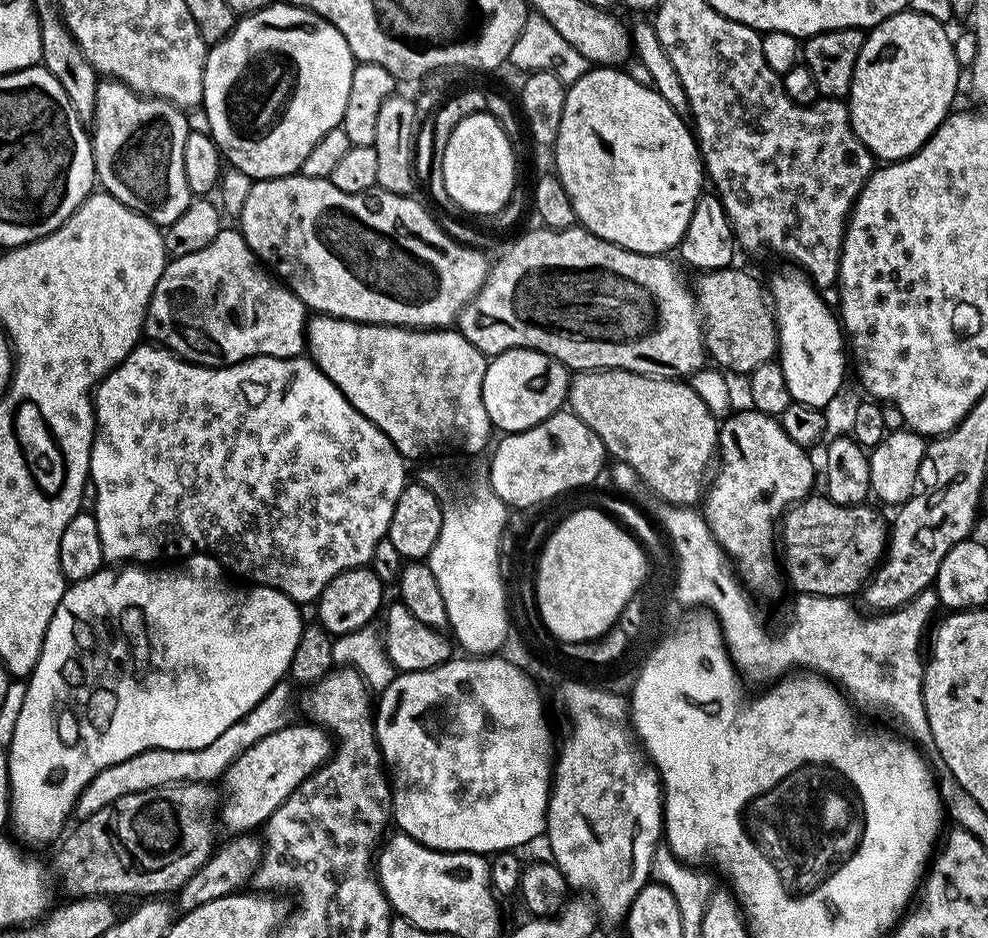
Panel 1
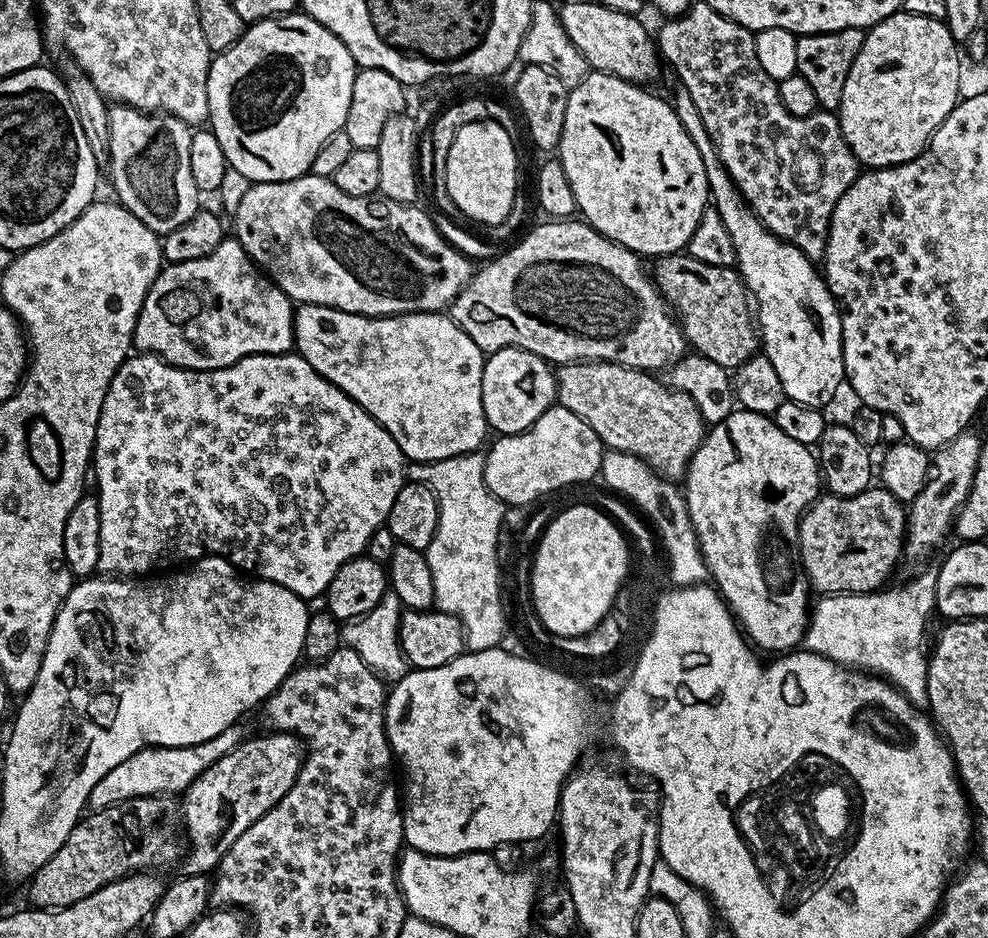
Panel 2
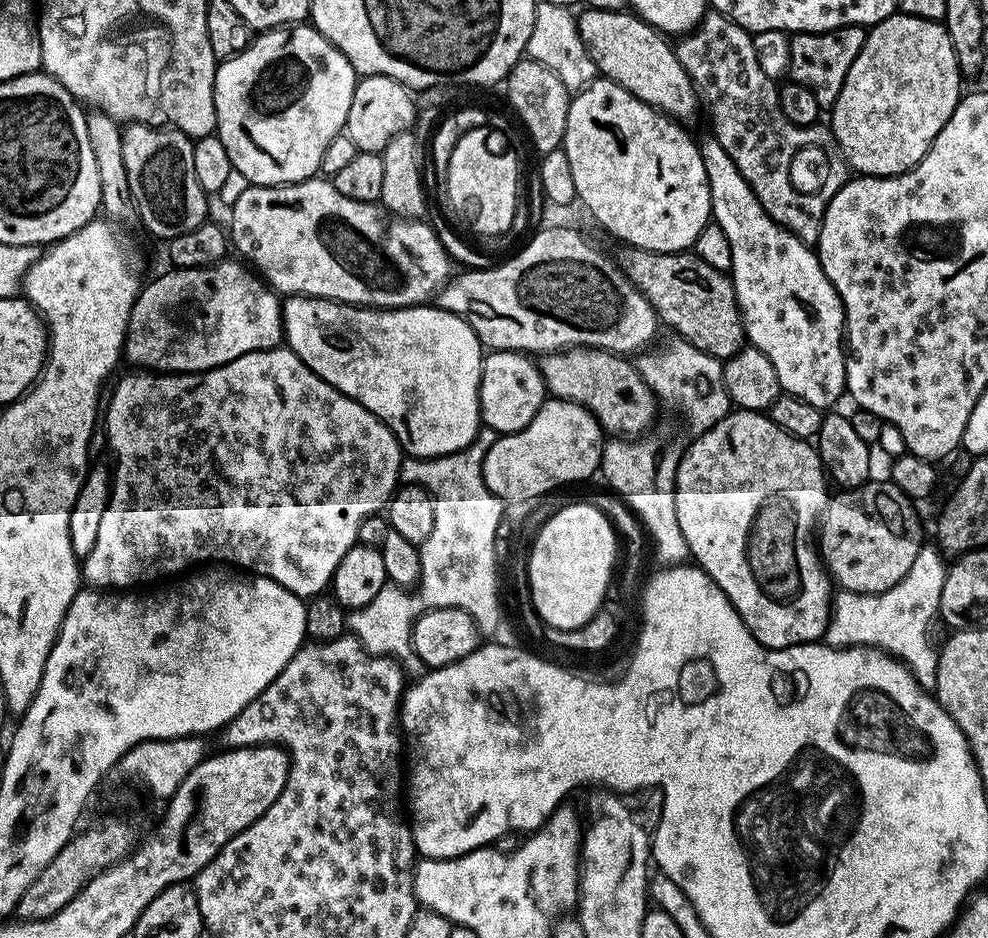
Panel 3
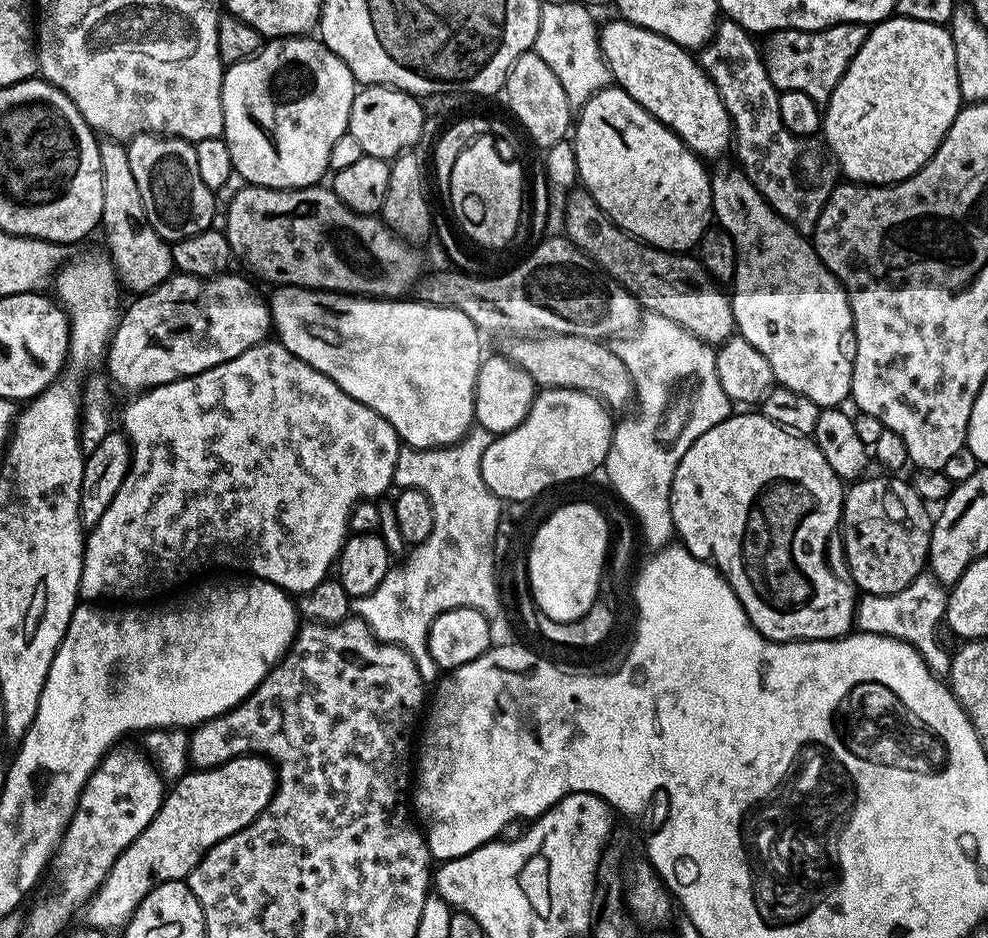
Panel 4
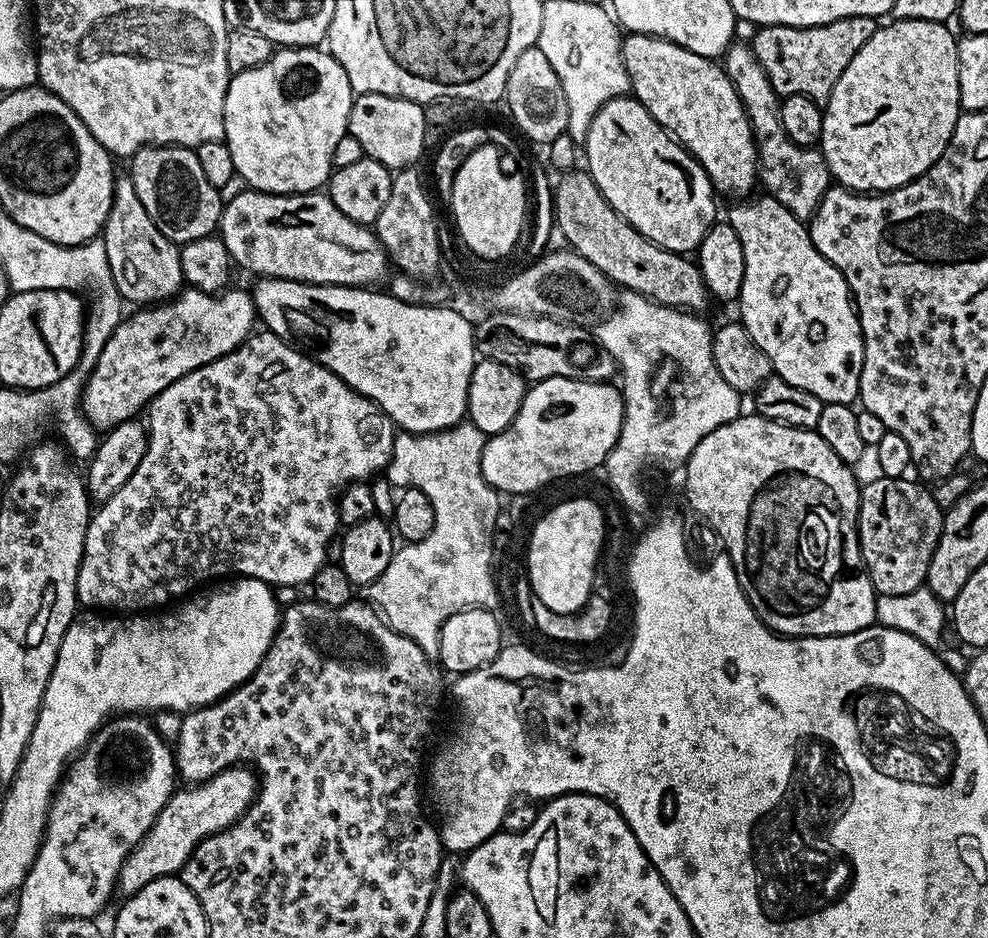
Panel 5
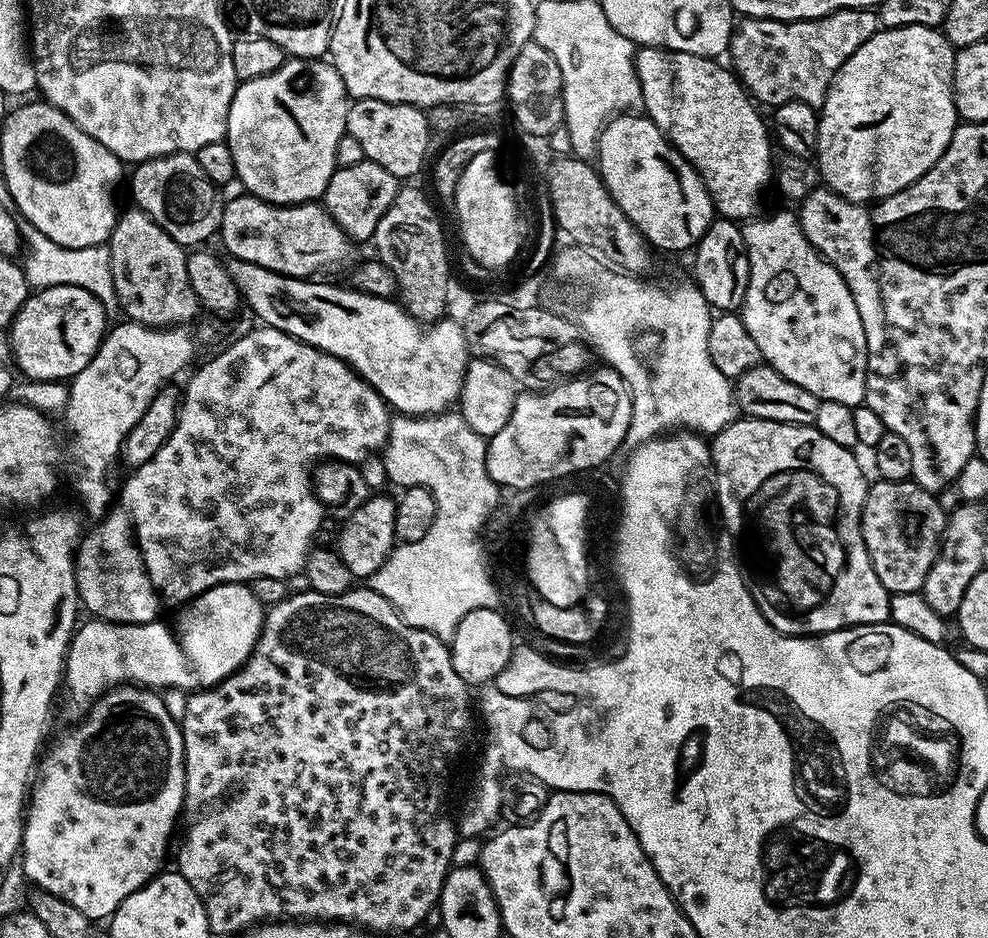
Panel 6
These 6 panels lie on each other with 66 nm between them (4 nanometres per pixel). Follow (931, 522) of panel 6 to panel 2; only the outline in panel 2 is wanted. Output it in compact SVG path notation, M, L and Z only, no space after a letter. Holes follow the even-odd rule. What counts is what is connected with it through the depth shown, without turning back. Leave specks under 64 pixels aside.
M873 486L865 490L862 494L853 496L834 496L831 494L821 494L809 506L800 518L800 526L796 529L795 547L798 549L798 559L800 567L803 568L805 576L808 578L809 585L813 589L817 588L820 594L839 594L841 592L874 592L883 589L889 583L892 571L896 568L896 563L901 563L904 554L904 537L906 535L906 508L901 501L894 498L882 486Z

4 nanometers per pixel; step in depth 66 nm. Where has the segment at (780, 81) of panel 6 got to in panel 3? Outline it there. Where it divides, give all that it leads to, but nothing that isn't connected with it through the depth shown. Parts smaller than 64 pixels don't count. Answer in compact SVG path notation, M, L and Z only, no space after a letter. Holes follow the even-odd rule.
M859 24L829 32L795 33L791 37L792 45L788 48L788 72L792 75L789 77L795 83L814 90L814 98L818 98L821 109L831 109L842 90L850 66L854 66L854 58L858 58L862 50L865 35L865 29Z

